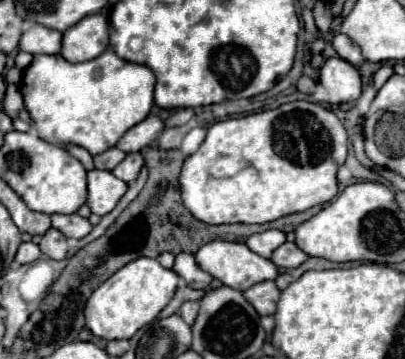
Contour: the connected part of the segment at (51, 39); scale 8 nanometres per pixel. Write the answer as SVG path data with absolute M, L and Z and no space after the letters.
M32 25L20 37L20 51L32 55L40 53L56 55L60 53L60 47L62 47L62 33L58 33L56 29L46 29L44 25Z

